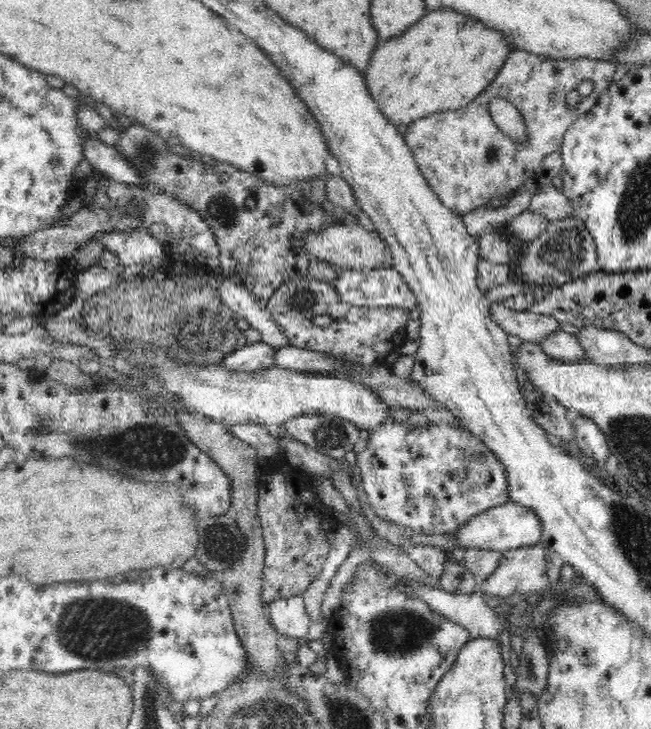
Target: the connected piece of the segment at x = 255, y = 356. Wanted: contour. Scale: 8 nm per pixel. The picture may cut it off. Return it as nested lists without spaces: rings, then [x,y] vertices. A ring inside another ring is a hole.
[[[265,342],[246,345],[218,362],[226,372],[256,372],[273,366],[275,348]]]

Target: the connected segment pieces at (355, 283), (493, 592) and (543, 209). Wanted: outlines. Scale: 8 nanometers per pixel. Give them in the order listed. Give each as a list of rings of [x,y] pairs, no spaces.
[[[382,266],[378,269],[340,270],[330,284],[340,299],[356,307],[394,307],[412,310],[418,306],[416,296],[411,293],[400,273],[392,268],[385,269]]]
[[[538,544],[532,547],[520,547],[504,551],[503,553],[498,564],[496,564],[496,570],[482,583],[477,584],[477,590],[487,598],[493,596],[519,598],[530,594],[530,592],[538,592],[540,588],[544,588],[548,584],[546,558],[554,558],[554,553],[551,550]]]
[[[554,184],[538,187],[530,197],[526,211],[541,214],[548,221],[560,220],[571,216],[572,207],[562,191]]]

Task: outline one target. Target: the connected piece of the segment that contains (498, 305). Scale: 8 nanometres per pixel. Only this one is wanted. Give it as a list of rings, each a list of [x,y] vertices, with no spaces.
[[[492,302],[488,306],[491,319],[500,325],[508,336],[518,336],[522,341],[536,343],[558,330],[558,322],[551,316],[532,311],[508,308],[505,302]]]

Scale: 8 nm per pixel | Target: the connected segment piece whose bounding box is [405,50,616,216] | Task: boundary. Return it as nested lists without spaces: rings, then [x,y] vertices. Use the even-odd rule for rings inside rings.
[[[513,50],[504,59],[492,84],[472,104],[455,111],[438,112],[432,118],[408,125],[406,144],[428,186],[446,208],[462,216],[488,203],[493,196],[510,197],[520,190],[521,182],[531,180],[544,158],[561,150],[564,134],[571,124],[610,88],[615,67],[600,59],[552,59]],[[585,80],[592,82],[593,92],[581,97],[577,107],[570,107],[566,96]],[[494,98],[507,100],[527,119],[528,132],[521,141],[502,132],[494,122],[490,112]]]

